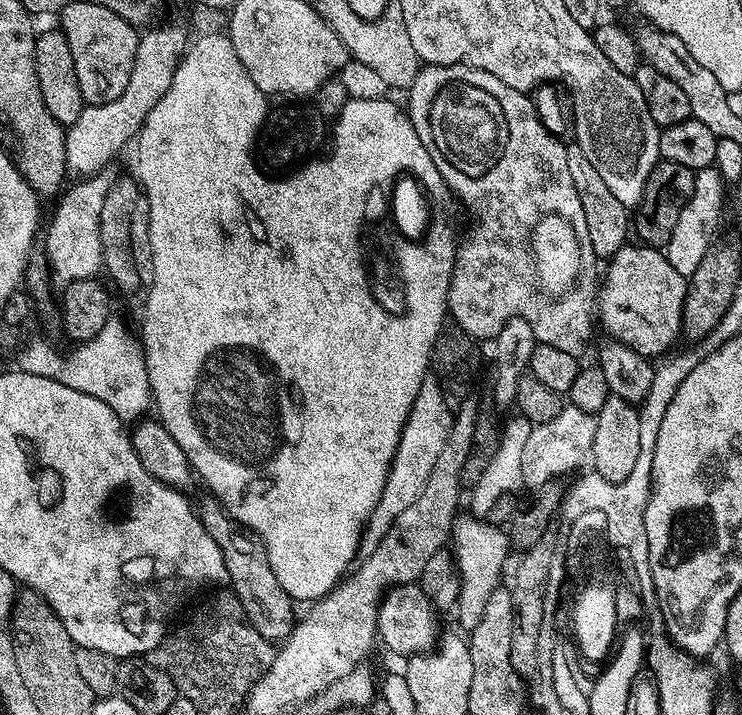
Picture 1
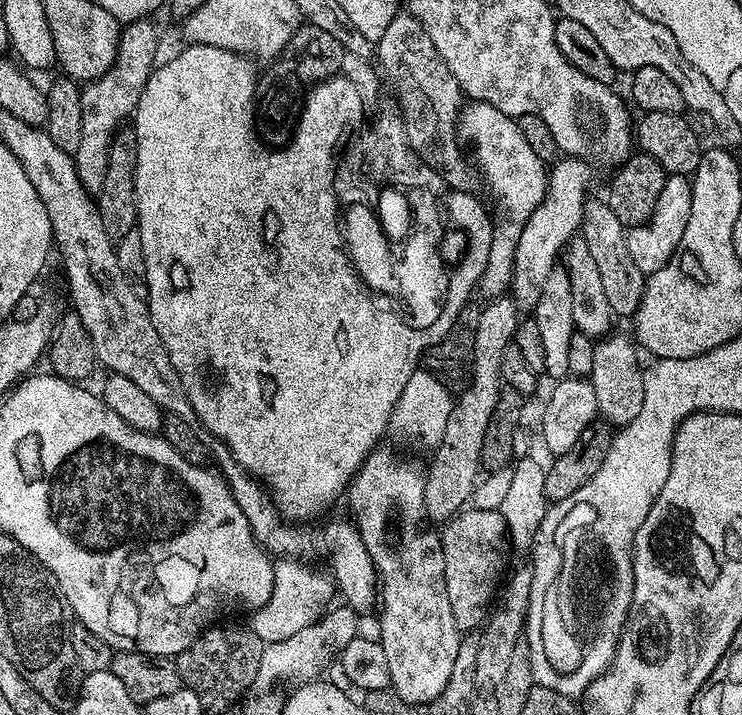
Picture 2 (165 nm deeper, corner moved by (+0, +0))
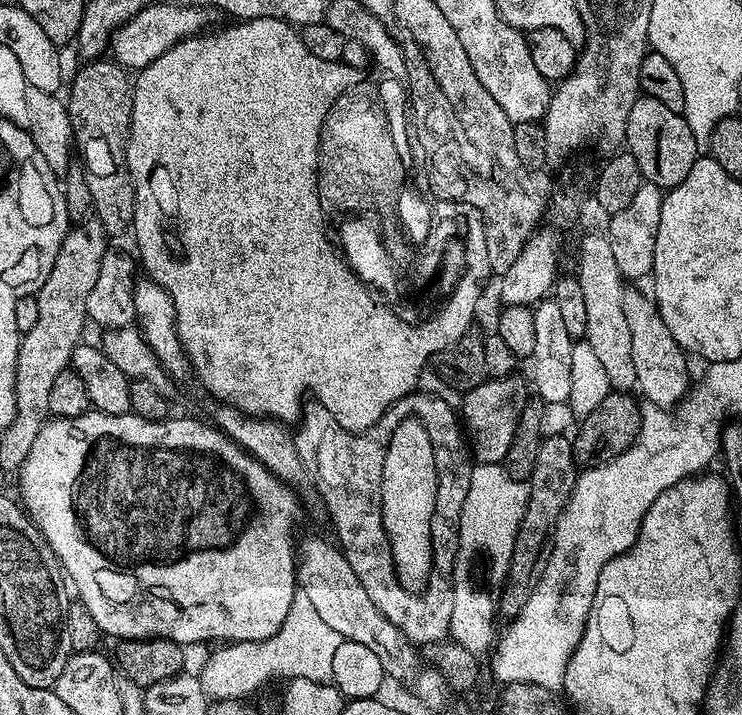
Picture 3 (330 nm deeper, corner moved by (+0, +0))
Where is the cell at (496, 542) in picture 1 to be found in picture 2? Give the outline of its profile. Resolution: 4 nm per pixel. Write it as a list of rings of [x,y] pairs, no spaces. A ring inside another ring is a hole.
[[[470,506],[447,521],[440,533],[446,567],[446,592],[454,622],[462,632],[475,631],[490,614],[507,573],[508,558],[512,556],[505,518],[499,510],[482,510]]]

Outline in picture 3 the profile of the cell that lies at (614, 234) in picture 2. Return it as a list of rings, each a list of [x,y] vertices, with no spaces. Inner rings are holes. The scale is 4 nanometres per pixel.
[[[625,287],[622,294],[622,310],[630,329],[630,354],[634,357],[634,374],[636,375],[636,388],[645,401],[659,408],[675,409],[680,401],[690,392],[690,379],[688,380],[688,360],[684,349],[674,342],[674,334],[666,330],[666,322],[662,322],[662,314],[656,308],[656,301],[651,295],[643,296],[639,287]]]

